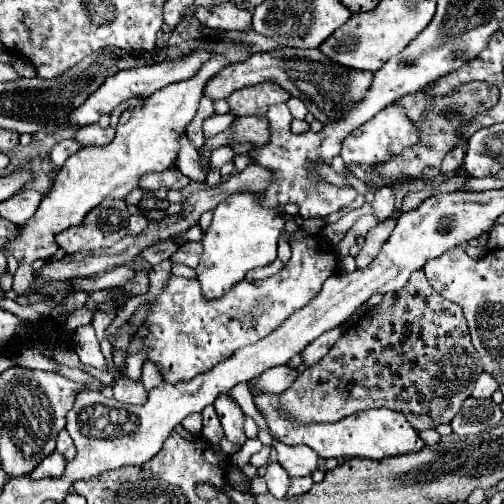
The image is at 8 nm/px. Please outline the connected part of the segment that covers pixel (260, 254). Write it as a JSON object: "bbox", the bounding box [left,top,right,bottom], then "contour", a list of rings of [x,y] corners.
{"bbox":[196,194,284,300],"contour":[[[236,194],[228,196],[222,204],[212,210],[212,222],[204,232],[200,264],[196,266],[198,282],[206,300],[224,296],[234,284],[244,280],[244,276],[258,266],[266,266],[276,260],[276,242],[284,230],[284,218],[280,208],[260,206],[256,194]]]}

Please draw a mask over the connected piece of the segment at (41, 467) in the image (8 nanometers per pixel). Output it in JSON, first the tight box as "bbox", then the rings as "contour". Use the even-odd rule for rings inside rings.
{"bbox":[30,452,66,480],"contour":[[[52,452],[52,456],[46,456],[46,460],[42,460],[30,474],[30,478],[40,480],[44,476],[64,476],[64,468],[66,468],[66,458],[60,456],[60,452]]]}

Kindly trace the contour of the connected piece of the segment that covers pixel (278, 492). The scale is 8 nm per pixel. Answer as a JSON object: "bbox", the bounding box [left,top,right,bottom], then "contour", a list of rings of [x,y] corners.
{"bbox":[264,462,290,498],"contour":[[[270,462],[264,470],[264,478],[268,484],[268,492],[274,498],[284,498],[286,490],[290,486],[290,476],[286,474],[286,470],[278,464],[278,462]]]}

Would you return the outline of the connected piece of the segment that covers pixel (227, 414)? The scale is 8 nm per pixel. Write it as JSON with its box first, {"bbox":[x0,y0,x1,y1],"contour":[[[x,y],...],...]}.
{"bbox":[214,396,246,450],"contour":[[[220,396],[216,402],[214,402],[214,408],[216,408],[216,414],[222,422],[222,428],[224,428],[224,436],[240,450],[246,442],[246,436],[244,436],[244,414],[240,410],[240,406],[230,400],[230,396]]]}

